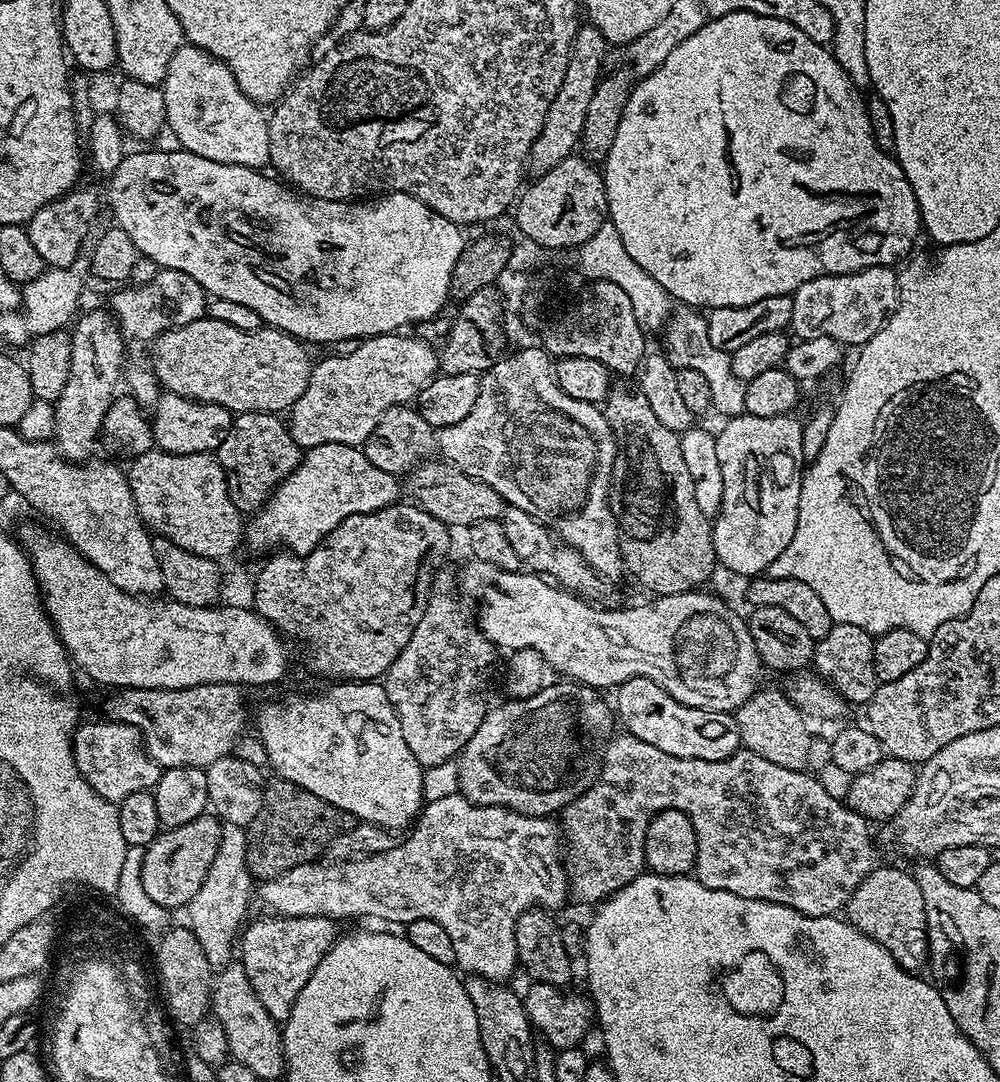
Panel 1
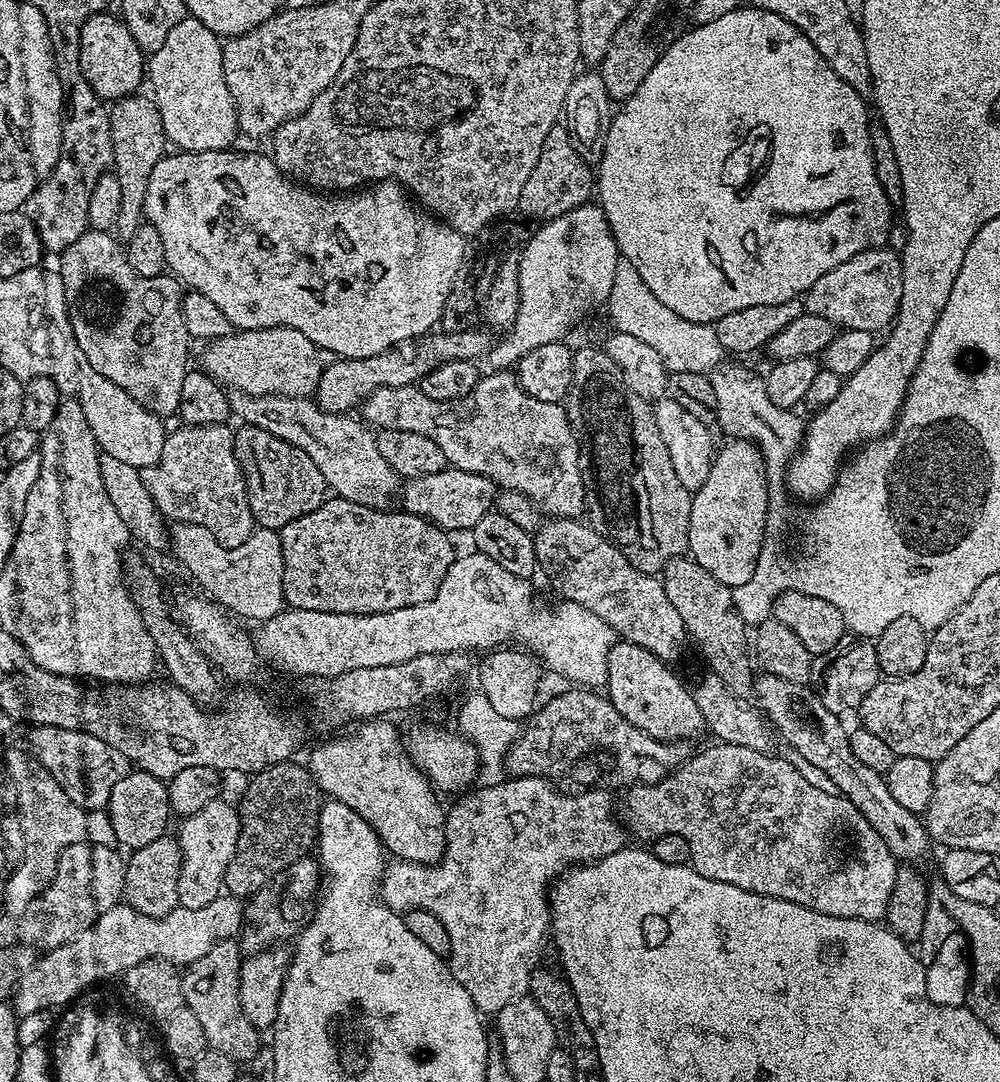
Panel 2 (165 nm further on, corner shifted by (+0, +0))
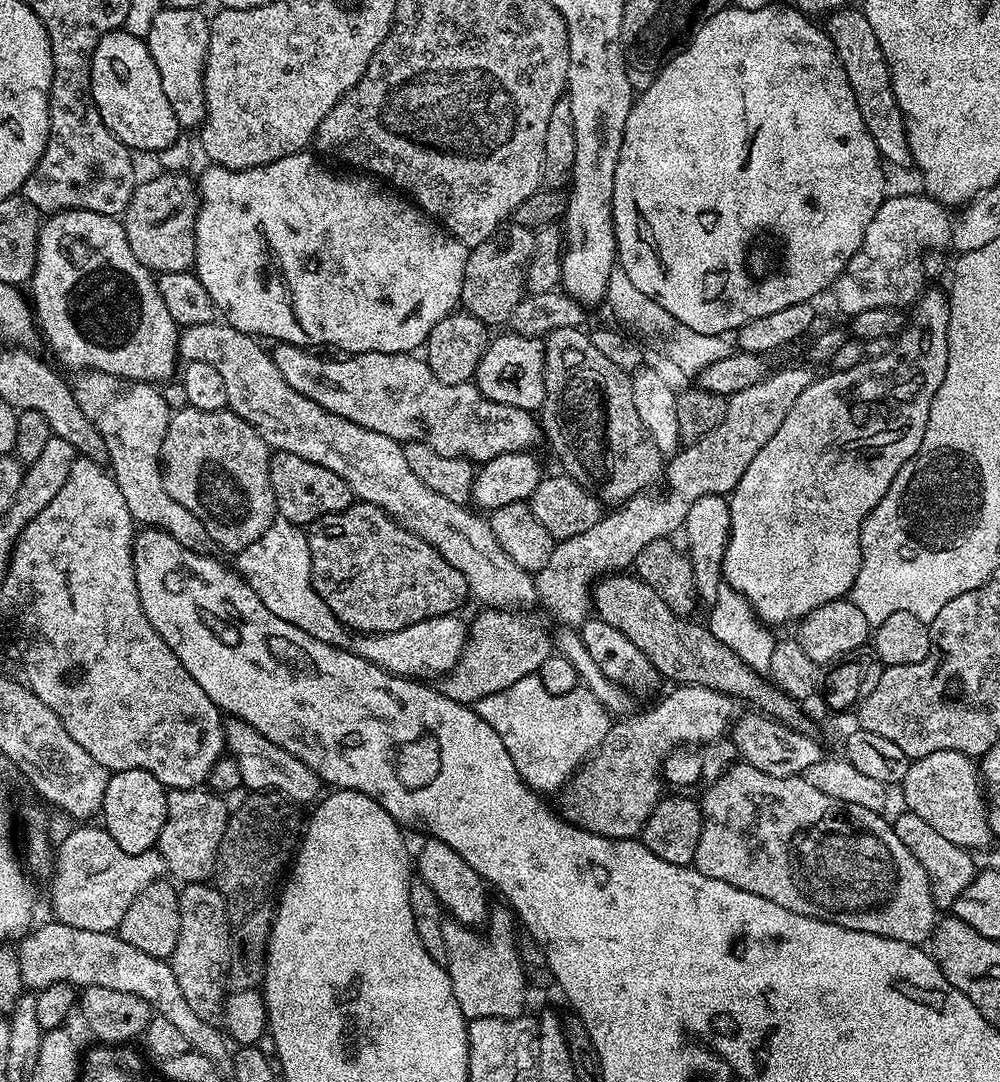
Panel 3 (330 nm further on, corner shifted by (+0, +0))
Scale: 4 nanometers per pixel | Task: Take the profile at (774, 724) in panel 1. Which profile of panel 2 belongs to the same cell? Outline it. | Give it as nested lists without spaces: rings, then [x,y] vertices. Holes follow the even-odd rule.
[[[687,555],[679,556],[670,561],[662,569],[662,579],[664,589],[666,590],[666,598],[670,598],[670,602],[674,605],[674,610],[678,610],[678,615],[682,617],[684,629],[687,630],[694,644],[696,640],[701,654],[708,659],[708,664],[712,667],[709,668],[711,675],[722,678],[722,682],[735,696],[744,696],[751,693],[754,688],[754,671],[752,672],[754,660],[750,655],[750,636],[749,633],[748,636],[744,633],[746,631],[746,625],[734,606],[732,589],[728,588],[722,582],[718,582],[718,578],[714,578],[714,574],[702,570],[702,566],[698,566],[698,562],[689,558]]]

